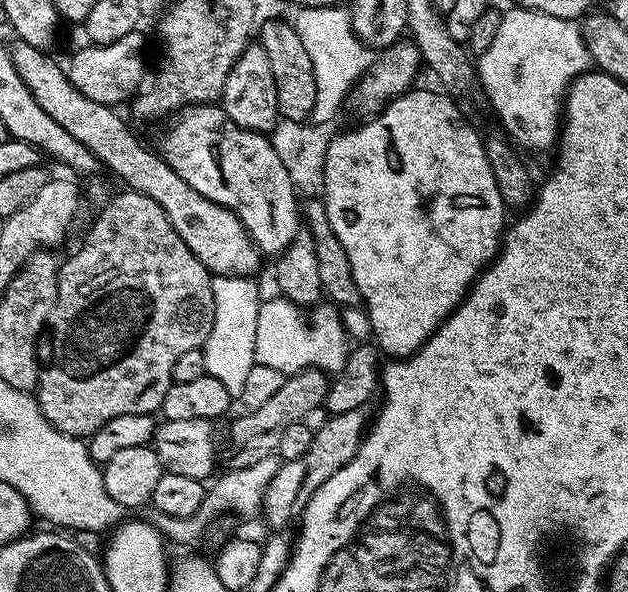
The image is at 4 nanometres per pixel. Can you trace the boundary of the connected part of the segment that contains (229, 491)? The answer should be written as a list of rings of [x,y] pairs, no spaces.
[[[271,457],[259,460],[259,464],[251,464],[247,468],[226,469],[225,475],[214,486],[208,487],[199,512],[195,512],[191,516],[167,516],[166,514],[154,513],[151,521],[156,526],[157,531],[172,545],[174,542],[177,546],[189,546],[200,538],[201,533],[208,528],[212,518],[217,518],[220,514],[227,513],[228,510],[234,510],[235,513],[242,514],[245,518],[251,517],[253,513],[256,515],[260,511],[261,501],[267,492],[267,484],[271,484],[278,465],[278,459]]]

